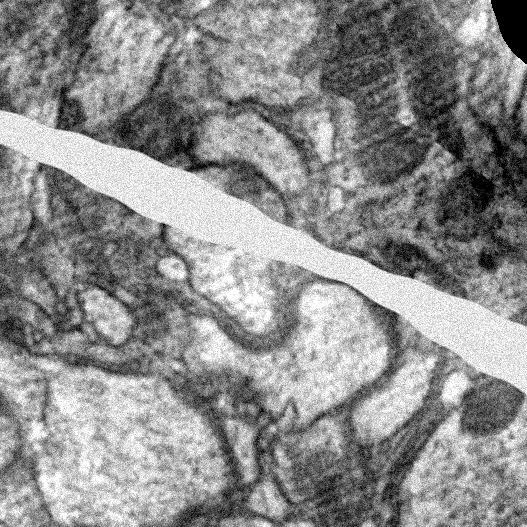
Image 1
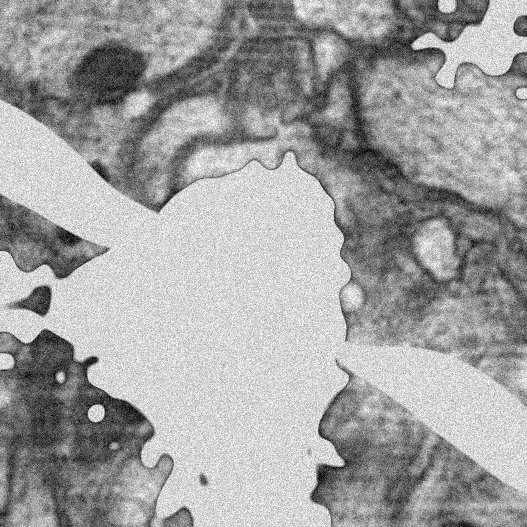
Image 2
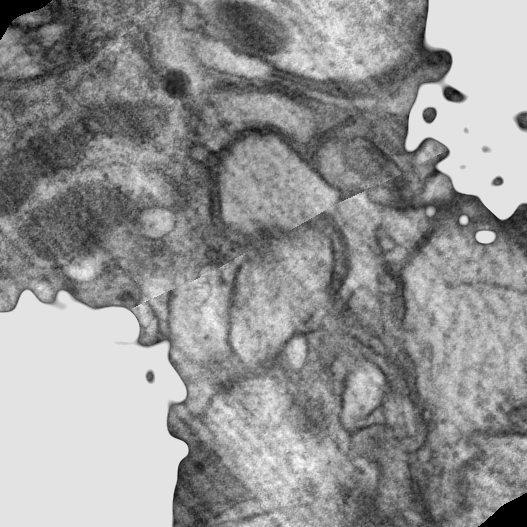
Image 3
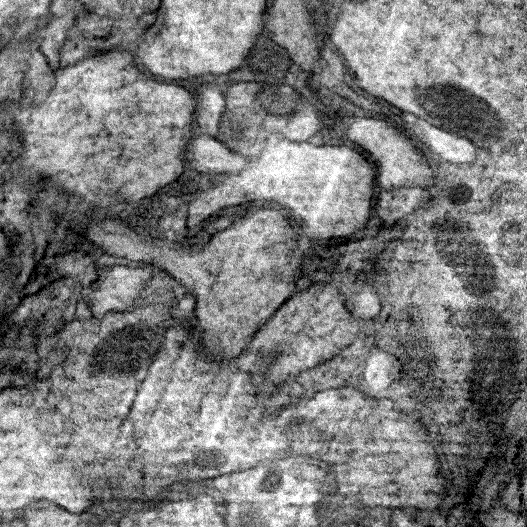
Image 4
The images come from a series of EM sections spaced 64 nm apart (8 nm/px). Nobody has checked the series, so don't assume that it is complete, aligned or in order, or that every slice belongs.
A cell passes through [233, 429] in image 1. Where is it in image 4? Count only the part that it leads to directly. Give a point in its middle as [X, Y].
[209, 156]

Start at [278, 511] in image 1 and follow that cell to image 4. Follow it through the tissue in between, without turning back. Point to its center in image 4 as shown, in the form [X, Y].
[212, 105]

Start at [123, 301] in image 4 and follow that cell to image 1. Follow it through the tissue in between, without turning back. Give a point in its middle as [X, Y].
[112, 321]

